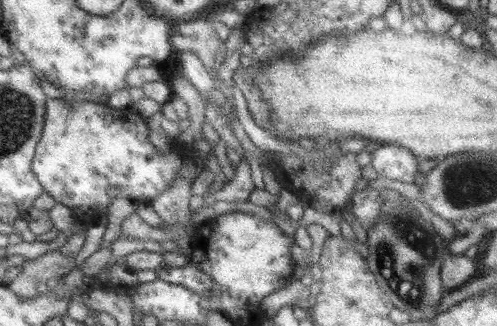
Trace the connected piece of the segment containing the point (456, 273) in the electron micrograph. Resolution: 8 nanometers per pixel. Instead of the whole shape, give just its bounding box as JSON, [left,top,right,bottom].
[441,254,477,289]

